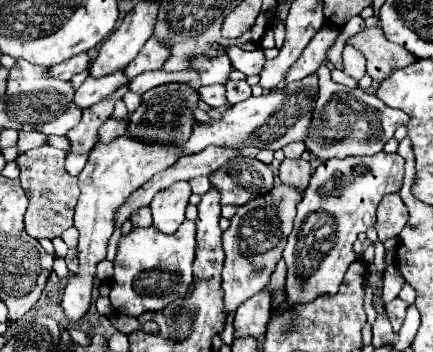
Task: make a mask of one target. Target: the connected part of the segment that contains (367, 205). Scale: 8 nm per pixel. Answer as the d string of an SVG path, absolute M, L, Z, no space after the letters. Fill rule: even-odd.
M378 152L374 156L330 158L330 160L324 160L316 168L316 172L312 174L310 184L304 192L304 198L298 204L294 230L292 230L288 244L284 248L284 260L288 264L288 276L286 276L288 304L314 300L314 296L320 296L320 294L338 292L338 286L342 284L350 262L354 262L358 258L352 250L356 236L376 224L376 208L378 208L380 200L386 194L400 192L402 180L404 180L404 158L398 154L386 154L386 152ZM326 184L332 186L330 192L326 192Z

